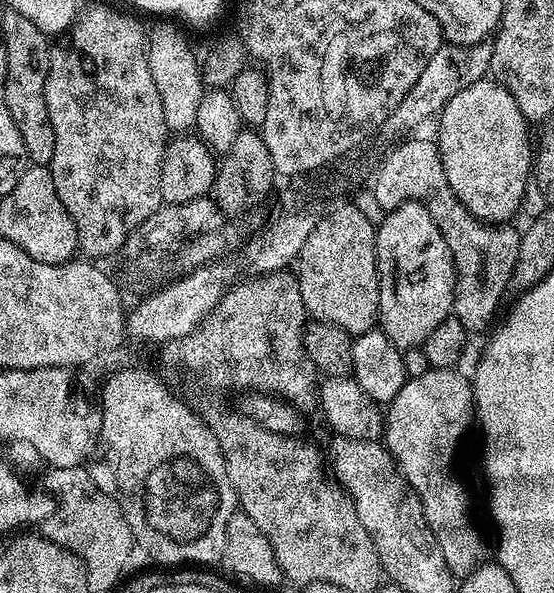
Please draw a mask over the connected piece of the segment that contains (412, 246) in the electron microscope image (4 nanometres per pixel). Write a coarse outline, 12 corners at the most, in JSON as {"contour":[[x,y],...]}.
{"contour":[[418,200],[375,230],[382,332],[418,348],[452,315],[455,259]]}

